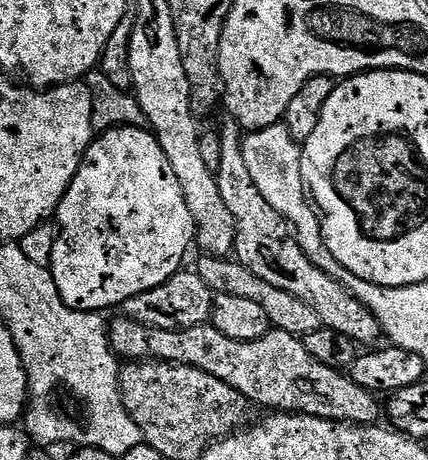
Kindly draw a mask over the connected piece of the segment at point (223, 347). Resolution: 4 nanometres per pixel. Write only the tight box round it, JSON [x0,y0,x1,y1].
[109,317,383,425]

